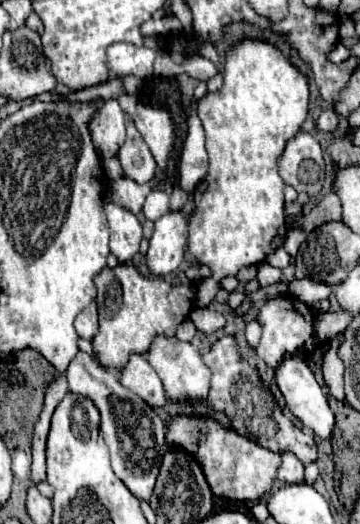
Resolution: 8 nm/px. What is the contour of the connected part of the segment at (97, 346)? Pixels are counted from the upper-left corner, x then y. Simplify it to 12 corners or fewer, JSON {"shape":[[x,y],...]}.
{"shape":[[118,264],[96,276],[104,368],[122,370],[156,336],[174,336],[196,302]]}

